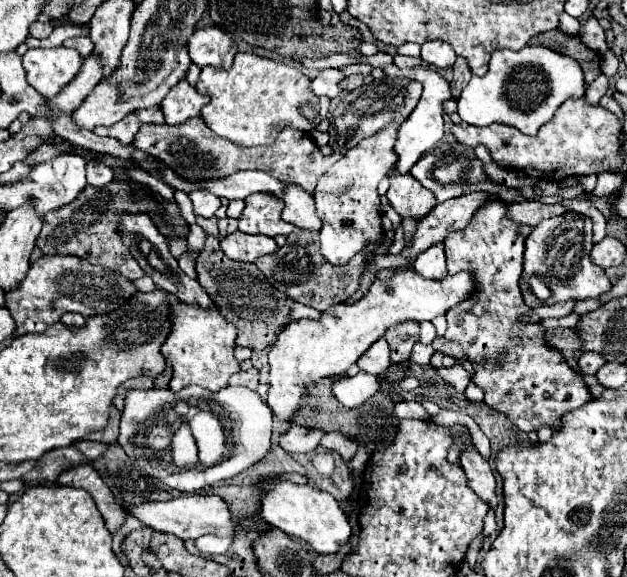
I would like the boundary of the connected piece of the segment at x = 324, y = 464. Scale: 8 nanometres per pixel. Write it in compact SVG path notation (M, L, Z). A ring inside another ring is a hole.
M326 452L326 454L316 454L314 456L314 466L316 466L316 470L320 472L320 474L324 474L324 476L332 476L332 472L334 472L334 458Z

